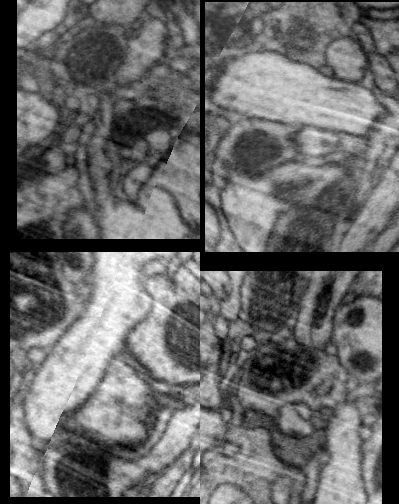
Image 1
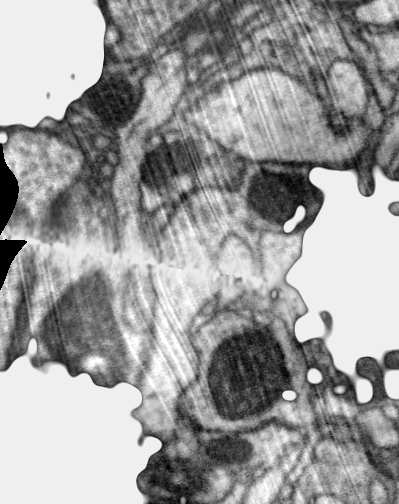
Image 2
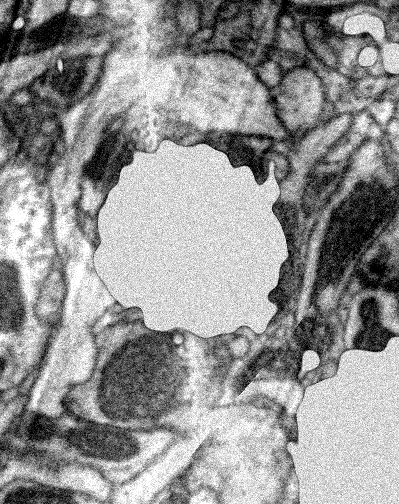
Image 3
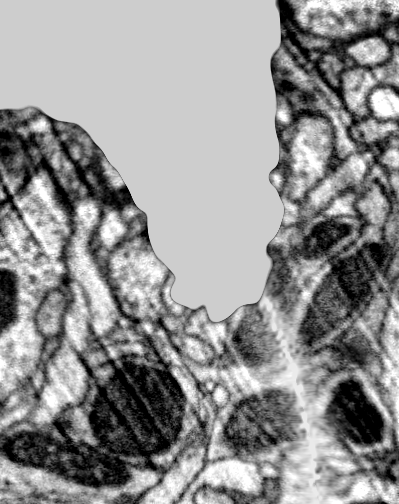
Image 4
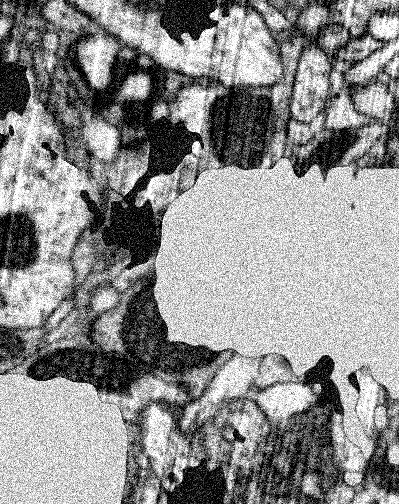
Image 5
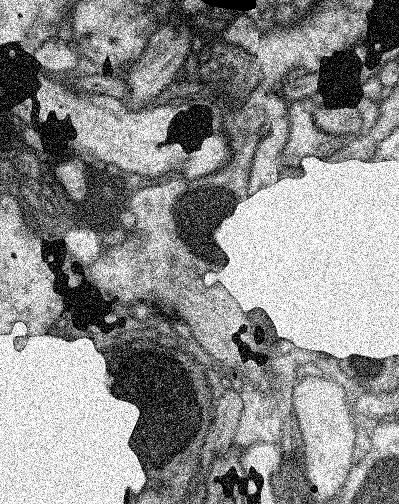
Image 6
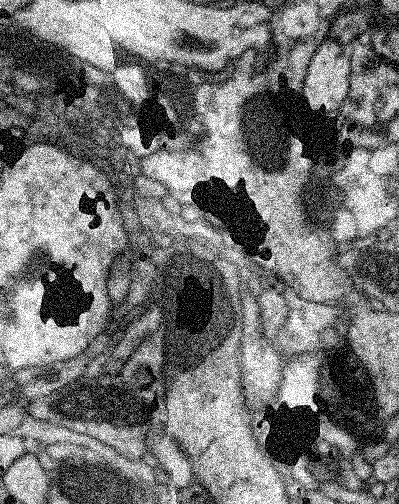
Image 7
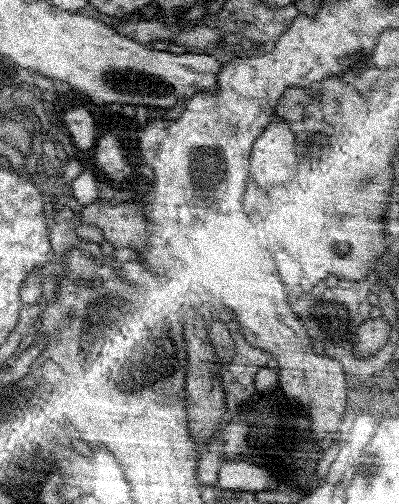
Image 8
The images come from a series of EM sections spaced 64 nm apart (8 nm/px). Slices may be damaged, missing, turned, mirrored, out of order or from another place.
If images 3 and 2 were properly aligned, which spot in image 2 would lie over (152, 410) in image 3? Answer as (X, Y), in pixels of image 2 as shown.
(257, 408)

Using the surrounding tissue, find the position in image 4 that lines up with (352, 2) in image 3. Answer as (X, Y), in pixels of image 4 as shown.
(363, 36)

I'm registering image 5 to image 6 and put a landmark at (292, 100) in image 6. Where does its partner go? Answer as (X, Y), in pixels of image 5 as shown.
(332, 67)

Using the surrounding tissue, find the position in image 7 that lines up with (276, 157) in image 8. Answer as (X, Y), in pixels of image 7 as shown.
(327, 87)

